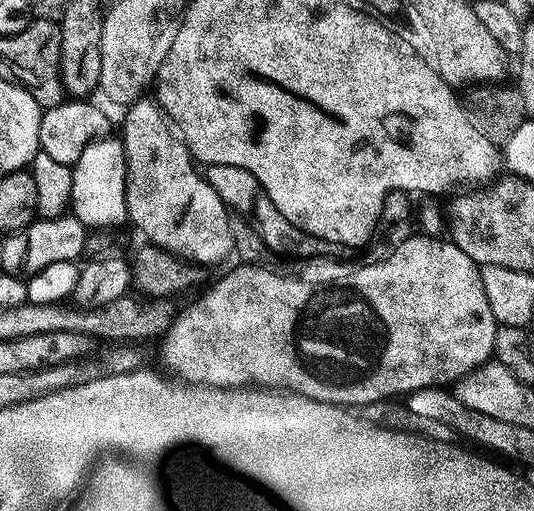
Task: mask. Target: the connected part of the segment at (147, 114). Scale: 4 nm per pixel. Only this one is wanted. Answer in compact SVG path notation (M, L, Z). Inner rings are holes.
M142 96L137 101L125 107L126 119L122 122L122 134L120 133L120 141L126 150L126 208L128 211L129 221L135 222L144 233L147 234L147 239L153 240L157 245L163 246L168 242L168 230L174 228L174 222L172 218L176 216L176 206L218 206L222 203L220 196L216 196L216 188L212 188L212 184L208 184L205 173L199 172L198 174L194 171L196 167L195 159L192 157L189 150L186 149L186 143L182 141L181 137L176 133L175 127L171 125L165 114L162 113L161 106L158 105L157 101L147 99L148 97Z

